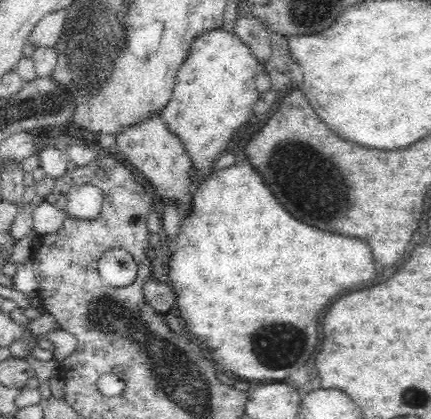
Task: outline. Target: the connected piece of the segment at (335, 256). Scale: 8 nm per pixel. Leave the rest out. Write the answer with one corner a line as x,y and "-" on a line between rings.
234,164
223,169
215,170
202,184
194,188
192,196
192,212
186,217
181,218
180,232
176,236
175,243
171,244
165,256
169,262
169,280
174,289
176,304
178,304
179,319
182,320
182,326
192,332
192,336
200,338
208,350
212,352
212,361
222,364
229,373
243,379
246,382
270,380
284,381
284,378
290,376
293,369
298,370
308,362
308,358
316,352
318,348
318,318
320,312
326,308
328,302
332,302
338,294
344,290
350,290
354,286
360,286
362,282
368,282
376,276
376,266
372,258
372,250
366,242
356,240
356,238
346,238
346,236
336,236
330,232
322,232
310,224
300,222
294,218
278,200
272,196
270,188
266,186
262,176
256,172
256,169
246,165

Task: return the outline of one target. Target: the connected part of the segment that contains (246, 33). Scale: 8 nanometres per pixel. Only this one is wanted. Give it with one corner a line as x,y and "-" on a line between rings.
248,2
245,11
247,12
245,15
236,14
236,25
233,32
248,46
262,67
264,62
268,62
268,58
272,56
271,38
261,22
255,18
254,14
251,14
251,5

